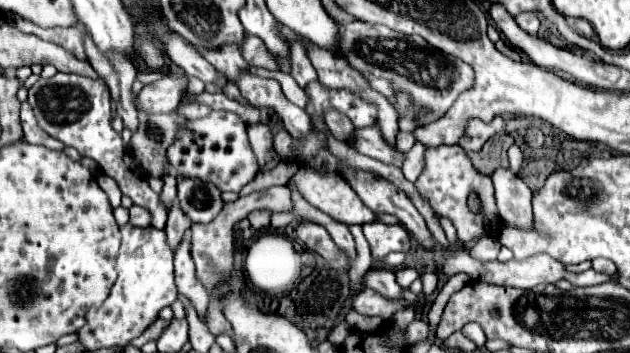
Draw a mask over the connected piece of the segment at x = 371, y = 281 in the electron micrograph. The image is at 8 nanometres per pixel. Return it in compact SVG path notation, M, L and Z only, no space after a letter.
M370 268L364 276L366 286L380 292L384 298L390 300L402 300L402 288L396 282L394 272L386 270L386 268Z

